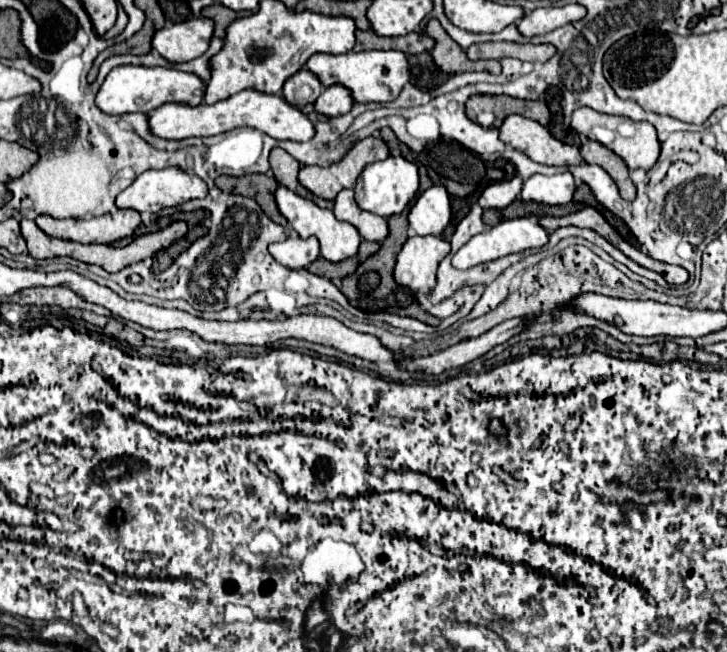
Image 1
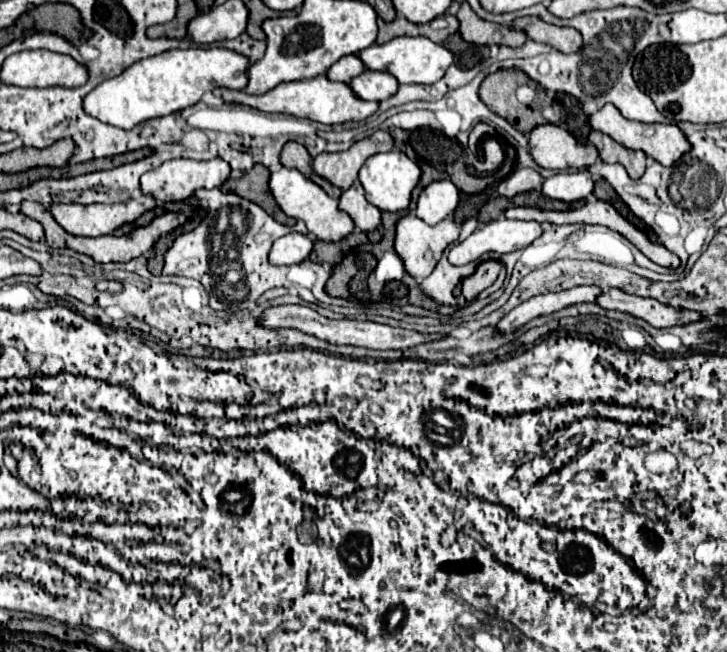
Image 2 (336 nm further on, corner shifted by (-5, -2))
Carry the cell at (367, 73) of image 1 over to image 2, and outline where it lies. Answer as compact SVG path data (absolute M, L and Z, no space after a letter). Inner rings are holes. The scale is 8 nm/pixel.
M394 38L392 42L386 42L382 46L372 44L370 48L364 48L358 52L358 58L362 60L366 70L380 70L392 74L398 84L434 84L438 82L446 68L452 64L454 56L450 50L446 50L440 44L434 44L428 38Z

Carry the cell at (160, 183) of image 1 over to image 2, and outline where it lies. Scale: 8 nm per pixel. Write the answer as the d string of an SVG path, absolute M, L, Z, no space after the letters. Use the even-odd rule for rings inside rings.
M180 158L180 160L168 160L160 168L144 174L140 178L140 188L142 188L142 194L152 196L160 204L166 204L166 202L186 200L200 188L218 188L226 182L228 174L230 174L230 166L222 158L212 158L212 160L204 160L204 162Z

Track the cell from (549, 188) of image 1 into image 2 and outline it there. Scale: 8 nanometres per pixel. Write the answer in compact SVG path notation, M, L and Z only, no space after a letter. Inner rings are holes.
M588 170L560 172L544 180L542 194L552 200L578 202L578 200L588 198L592 194L592 188L594 188L594 182Z

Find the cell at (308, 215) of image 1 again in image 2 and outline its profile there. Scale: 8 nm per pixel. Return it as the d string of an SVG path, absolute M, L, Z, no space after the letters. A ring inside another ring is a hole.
M280 168L278 172L274 172L270 176L270 190L272 190L278 206L282 208L282 212L290 218L302 220L306 224L308 232L312 232L318 240L322 240L322 242L340 242L348 234L354 232L354 222L338 208L338 200L332 200L318 184L304 178L298 170Z

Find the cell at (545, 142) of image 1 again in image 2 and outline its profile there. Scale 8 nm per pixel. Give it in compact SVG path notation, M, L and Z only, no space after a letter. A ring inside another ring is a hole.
M540 124L530 136L530 154L542 168L566 170L566 168L588 168L596 162L598 150L588 144L576 142L576 138L556 124Z

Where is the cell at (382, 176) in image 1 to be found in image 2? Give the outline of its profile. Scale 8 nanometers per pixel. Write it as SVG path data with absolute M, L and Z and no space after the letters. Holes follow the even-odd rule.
M392 148L386 154L374 154L372 158L368 158L364 162L364 166L360 168L360 182L364 186L366 192L366 200L374 206L378 206L380 210L388 210L388 212L400 212L406 210L410 206L410 196L414 186L420 180L420 168L416 162L412 162L404 152L400 152L398 148Z

